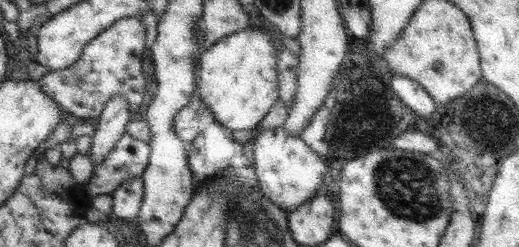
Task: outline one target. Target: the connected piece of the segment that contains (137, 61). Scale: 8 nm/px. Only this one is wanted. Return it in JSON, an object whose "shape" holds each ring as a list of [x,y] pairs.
{"shape":[[[124,17],[110,28],[106,28],[105,31],[100,33],[100,36],[96,37],[83,51],[82,56],[78,61],[74,62],[68,70],[50,70],[44,76],[42,76],[38,83],[41,89],[54,96],[65,111],[75,116],[81,117],[87,121],[95,121],[104,112],[106,104],[112,101],[114,94],[122,92],[124,96],[130,100],[130,111],[140,111],[140,103],[148,100],[147,86],[149,84],[147,74],[144,69],[146,57],[146,28],[142,24],[141,19],[136,17]]]}

